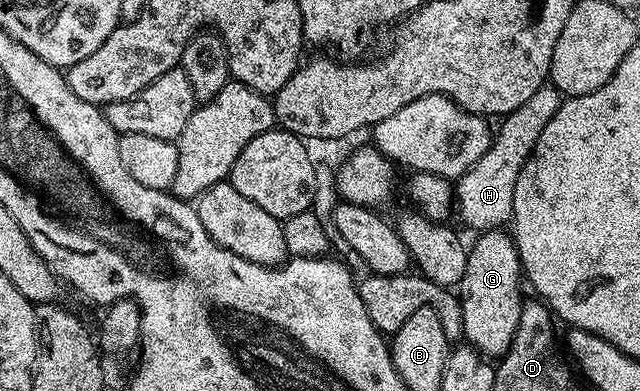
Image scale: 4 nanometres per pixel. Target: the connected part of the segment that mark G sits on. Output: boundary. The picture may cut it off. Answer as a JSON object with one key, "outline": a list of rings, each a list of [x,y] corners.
{"outline":[[[509,231],[483,232],[477,239],[466,253],[464,278],[460,285],[464,340],[485,357],[500,358],[512,346],[512,338],[520,326],[520,310],[524,303],[522,263]]]}

